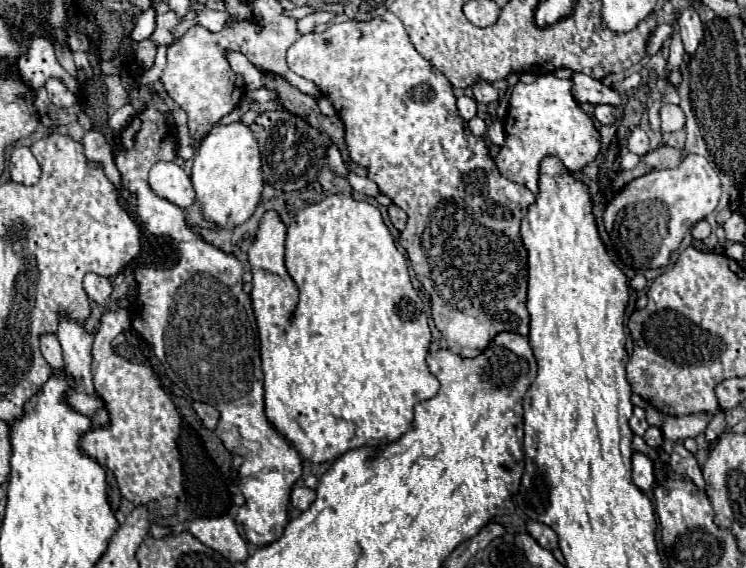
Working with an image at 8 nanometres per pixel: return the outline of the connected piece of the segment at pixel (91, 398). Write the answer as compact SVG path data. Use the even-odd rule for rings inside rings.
M81 392L71 394L71 398L67 398L67 402L71 402L71 406L75 406L75 410L79 410L81 414L87 414L87 416L95 416L97 410L103 406L103 402L97 394L81 394Z

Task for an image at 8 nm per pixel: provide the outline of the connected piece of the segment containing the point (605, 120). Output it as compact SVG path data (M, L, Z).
M597 104L597 106L595 106L595 118L597 118L601 124L613 124L615 114L619 114L615 106L609 106L609 104Z

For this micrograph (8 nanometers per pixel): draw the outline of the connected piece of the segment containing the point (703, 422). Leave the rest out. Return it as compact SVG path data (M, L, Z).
M697 414L697 416L665 416L661 424L661 432L671 442L681 442L685 438L695 438L701 434L711 420L711 414Z

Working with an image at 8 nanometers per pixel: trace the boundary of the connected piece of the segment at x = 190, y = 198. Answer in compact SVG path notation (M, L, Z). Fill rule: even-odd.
M157 162L149 172L149 186L157 196L181 208L189 208L191 204L195 204L191 178L175 162Z

